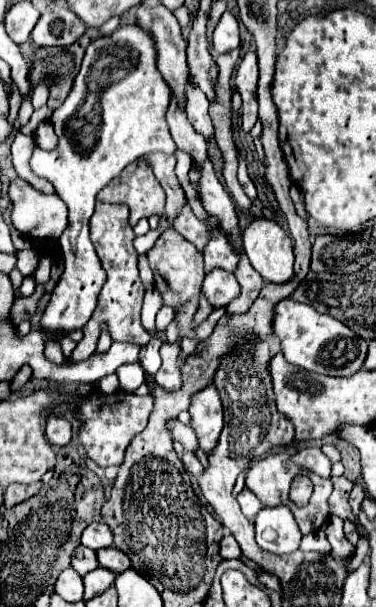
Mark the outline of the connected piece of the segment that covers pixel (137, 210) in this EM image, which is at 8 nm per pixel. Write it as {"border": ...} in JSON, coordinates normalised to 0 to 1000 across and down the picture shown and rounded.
{"border":[[[370,260],[359,270],[343,270],[306,297],[295,297],[295,303],[263,316],[258,329],[285,336],[332,336],[348,349],[343,369],[359,372],[375,359],[434,349],[439,316],[423,297],[412,297],[391,264]]]}

